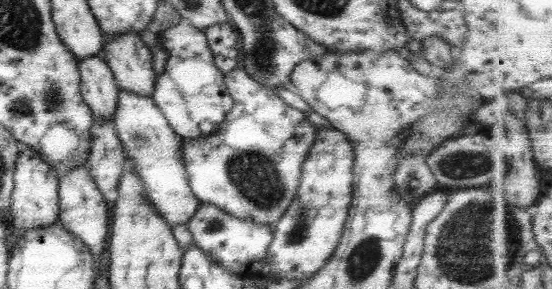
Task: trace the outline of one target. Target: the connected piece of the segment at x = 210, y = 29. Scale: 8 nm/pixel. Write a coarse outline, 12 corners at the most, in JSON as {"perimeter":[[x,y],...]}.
{"perimeter":[[231,22],[202,30],[213,65],[223,74],[237,65]]}

